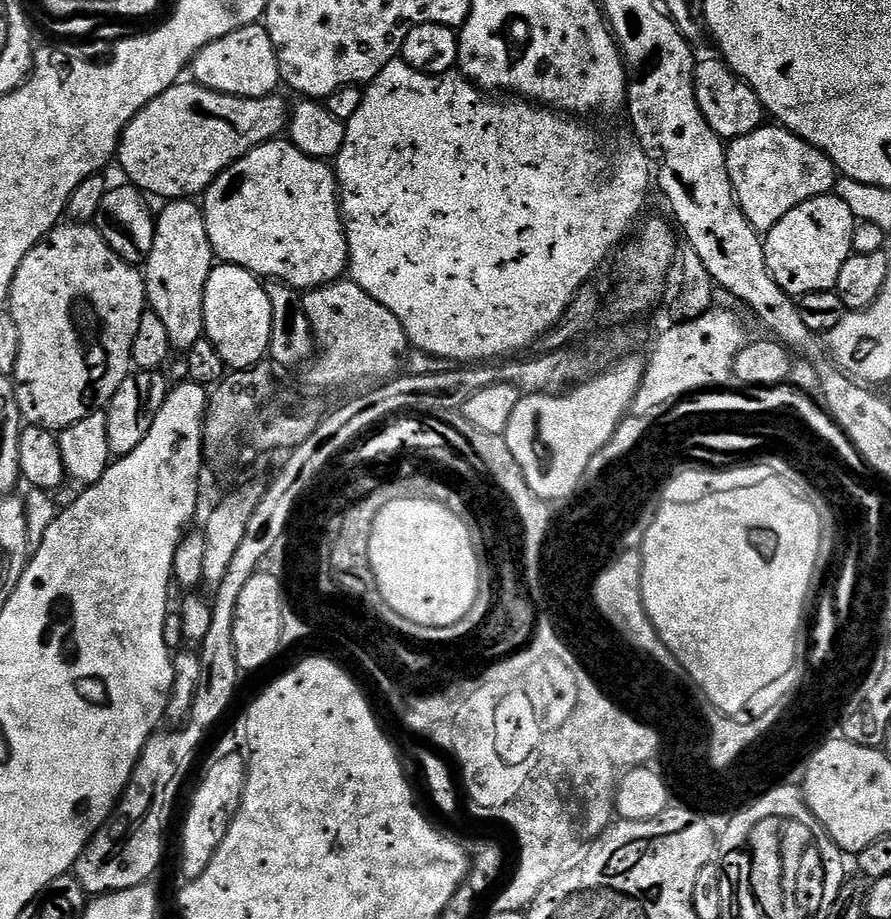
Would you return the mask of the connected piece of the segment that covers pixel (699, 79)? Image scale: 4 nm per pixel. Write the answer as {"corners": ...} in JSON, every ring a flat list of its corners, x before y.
{"corners":[[723,59,704,60,695,65,692,81,694,82,694,94,710,130,718,134,720,139,725,142,731,142,754,131,765,123,766,113,758,94,741,80]]}

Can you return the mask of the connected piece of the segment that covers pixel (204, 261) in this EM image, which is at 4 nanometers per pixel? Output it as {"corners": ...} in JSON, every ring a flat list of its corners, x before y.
{"corners":[[185,198,182,200,174,200,163,205,164,209,159,209,156,216,156,237,154,238,154,250,150,250,148,259,142,268,142,275,144,277,144,295,146,297,147,307,154,314,158,314,158,318,162,318,162,323,166,326,166,334,170,337,173,349,177,353,187,354,190,350,190,346,194,346,194,342,205,339,204,334,204,295,206,294,206,282,210,278,214,267,214,253,212,250,212,243,210,238,206,234,206,222,204,221,203,207,195,199]]}

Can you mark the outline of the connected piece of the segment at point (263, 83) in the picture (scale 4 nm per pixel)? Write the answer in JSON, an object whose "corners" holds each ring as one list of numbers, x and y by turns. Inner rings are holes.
{"corners":[[247,24,245,28,207,44,192,61,190,72,196,75,193,76,195,83,211,92,225,92,228,96,270,96,282,84,276,48,270,42,270,34,260,24]]}

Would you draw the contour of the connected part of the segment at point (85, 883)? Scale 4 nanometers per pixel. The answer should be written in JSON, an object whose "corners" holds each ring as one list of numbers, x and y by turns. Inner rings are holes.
{"corners":[[152,776,148,782,128,782,116,802,111,816,104,821,76,859,74,875,89,897,104,896,108,892,130,890,149,883,160,868,164,856,164,815,168,812,168,795,174,785,166,778]]}

